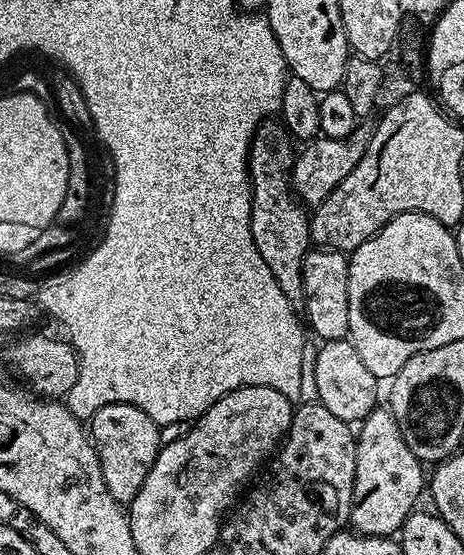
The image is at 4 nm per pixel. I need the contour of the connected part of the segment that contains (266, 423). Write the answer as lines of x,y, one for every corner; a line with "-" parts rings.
243,385
226,395
222,395
222,399
215,401
203,415
197,417
191,428
187,430
190,439
186,440
212,441
212,449
218,449
218,457
228,459
230,463
234,463
234,467
238,471
238,479
247,482
251,478
251,473
264,460
267,462
277,452
278,446
284,438
287,437
288,429
292,425
293,412
294,403
286,395
282,395
282,391
265,385

